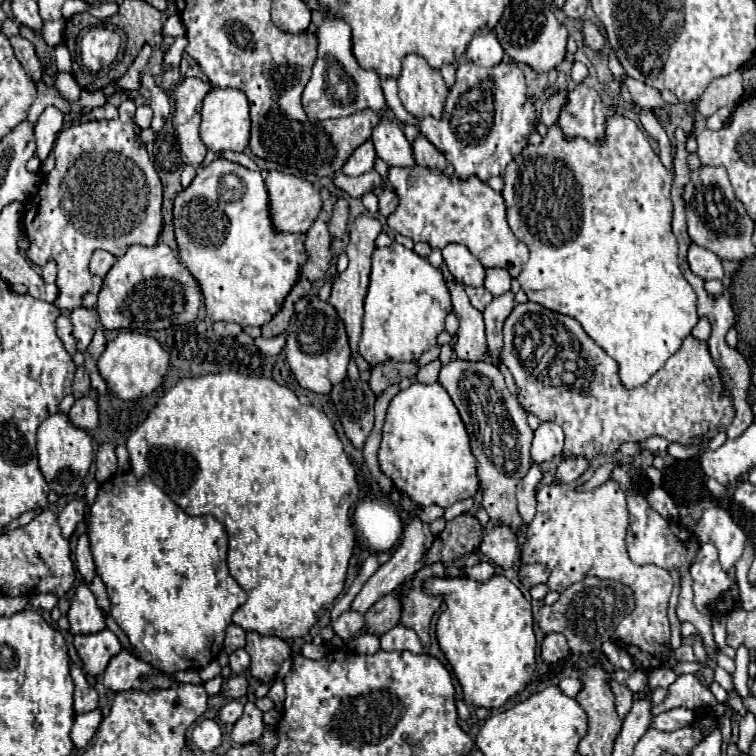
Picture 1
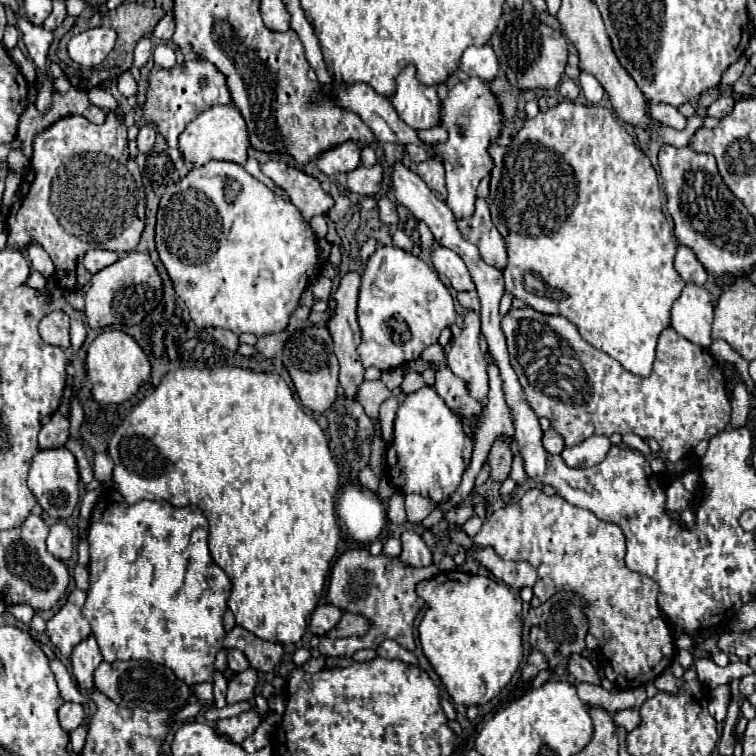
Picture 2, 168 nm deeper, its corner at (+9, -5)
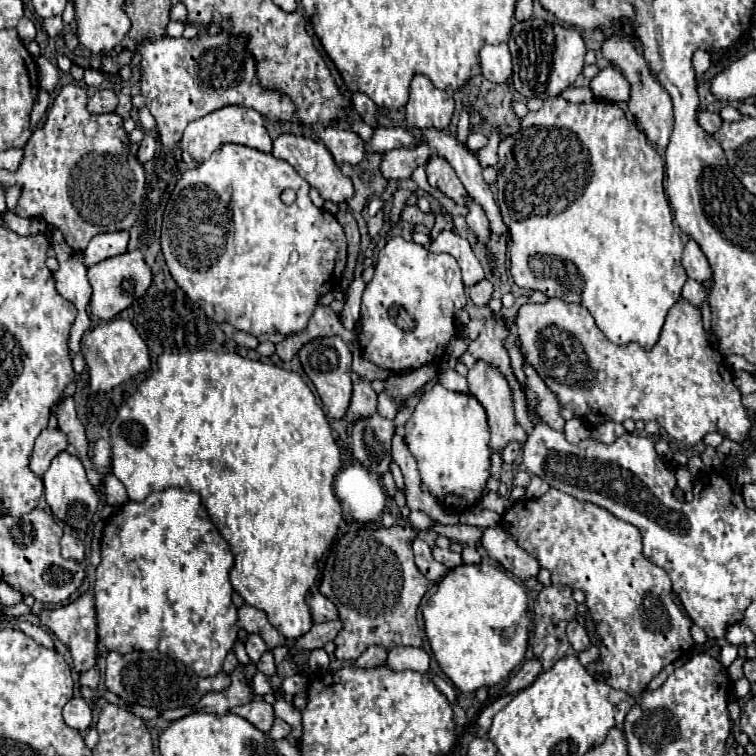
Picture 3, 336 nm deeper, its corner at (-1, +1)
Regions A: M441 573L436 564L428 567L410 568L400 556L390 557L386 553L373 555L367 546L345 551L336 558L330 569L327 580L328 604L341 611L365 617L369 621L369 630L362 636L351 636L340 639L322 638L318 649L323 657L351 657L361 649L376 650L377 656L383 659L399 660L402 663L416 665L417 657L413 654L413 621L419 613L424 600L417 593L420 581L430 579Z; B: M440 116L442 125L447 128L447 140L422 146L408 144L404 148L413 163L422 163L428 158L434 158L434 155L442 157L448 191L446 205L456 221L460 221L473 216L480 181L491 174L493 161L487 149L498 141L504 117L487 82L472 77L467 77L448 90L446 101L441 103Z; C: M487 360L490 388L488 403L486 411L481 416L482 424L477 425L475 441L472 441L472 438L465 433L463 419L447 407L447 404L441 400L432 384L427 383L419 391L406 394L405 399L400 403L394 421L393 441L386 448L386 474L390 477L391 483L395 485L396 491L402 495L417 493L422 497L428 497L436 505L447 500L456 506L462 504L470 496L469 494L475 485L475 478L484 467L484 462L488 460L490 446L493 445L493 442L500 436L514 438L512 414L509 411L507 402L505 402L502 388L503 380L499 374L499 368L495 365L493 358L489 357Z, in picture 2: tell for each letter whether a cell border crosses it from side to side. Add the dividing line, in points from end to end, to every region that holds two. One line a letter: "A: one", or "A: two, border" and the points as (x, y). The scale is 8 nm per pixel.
A: two, border (376, 650), (383, 640), (390, 638), (396, 640), (412, 652)
B: one
C: two, border (474, 441), (469, 464), (462, 475), (460, 483), (449, 499)

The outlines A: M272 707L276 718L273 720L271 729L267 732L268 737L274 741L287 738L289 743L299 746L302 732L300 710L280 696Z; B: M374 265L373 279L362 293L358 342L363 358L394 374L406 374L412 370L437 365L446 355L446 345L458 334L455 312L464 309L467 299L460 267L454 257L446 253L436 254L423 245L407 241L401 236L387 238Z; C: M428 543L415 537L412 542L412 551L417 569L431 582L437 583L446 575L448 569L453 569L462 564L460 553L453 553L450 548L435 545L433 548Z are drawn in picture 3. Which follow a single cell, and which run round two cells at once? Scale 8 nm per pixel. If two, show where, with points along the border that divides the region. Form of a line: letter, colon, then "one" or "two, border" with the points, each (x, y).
A: two, border (276, 718), (279, 717), (290, 727), (290, 731), (286, 735), (287, 737)
B: one
C: two, border (431, 547), (432, 556), (448, 568)

